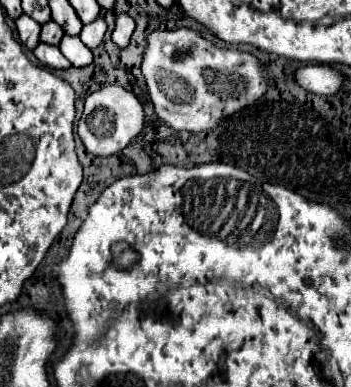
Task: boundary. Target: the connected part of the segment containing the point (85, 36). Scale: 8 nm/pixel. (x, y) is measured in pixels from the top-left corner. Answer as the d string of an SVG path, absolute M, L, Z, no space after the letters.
M99 17L99 19L95 19L93 23L83 25L83 31L81 31L79 37L81 37L81 41L83 41L89 49L95 49L95 47L99 47L99 45L103 43L105 31L107 31L107 25L105 25L105 21Z

